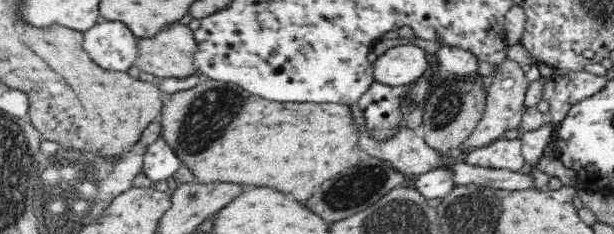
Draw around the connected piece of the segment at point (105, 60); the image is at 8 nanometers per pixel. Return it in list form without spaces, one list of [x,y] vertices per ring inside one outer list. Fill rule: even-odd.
[[[100,20],[83,32],[83,48],[98,67],[127,72],[137,57],[137,38],[122,22]]]

